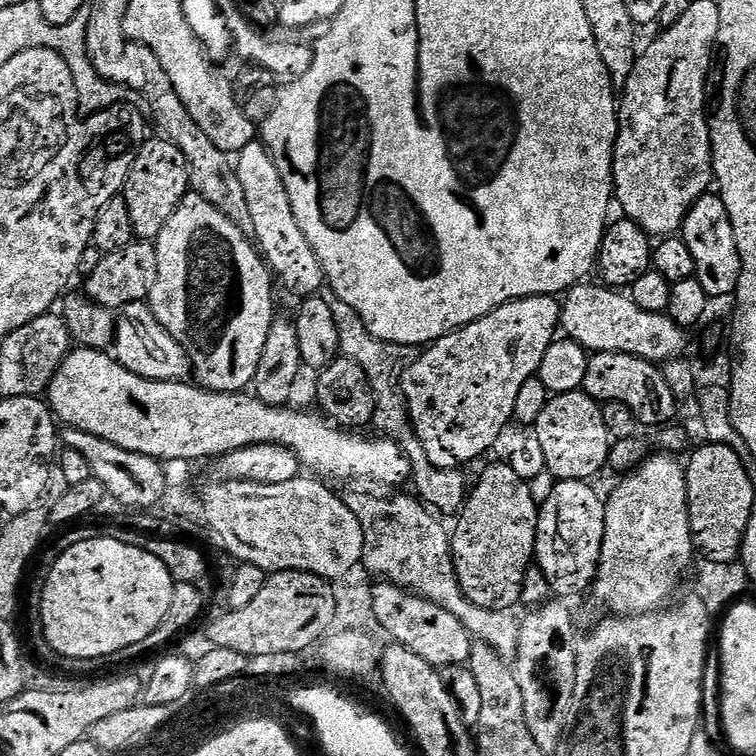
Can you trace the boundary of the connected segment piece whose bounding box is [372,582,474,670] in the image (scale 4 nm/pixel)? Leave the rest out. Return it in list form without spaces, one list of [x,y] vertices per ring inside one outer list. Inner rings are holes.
[[[377,583],[372,593],[377,625],[381,629],[384,627],[389,641],[406,646],[406,650],[418,654],[418,658],[426,658],[426,662],[430,662],[438,670],[459,664],[467,665],[474,638],[466,630],[466,626],[462,626],[462,622],[454,618],[454,614],[450,614],[450,610],[442,610],[442,606],[423,600],[397,584]]]

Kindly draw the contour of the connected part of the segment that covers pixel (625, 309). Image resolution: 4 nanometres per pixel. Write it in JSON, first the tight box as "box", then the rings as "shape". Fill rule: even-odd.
{"box":[560,282,688,366],"shape":[[[581,282],[568,289],[560,306],[560,328],[569,340],[578,342],[589,353],[617,352],[650,360],[660,366],[666,360],[683,357],[688,348],[686,328],[663,312],[648,313],[639,309],[631,295],[608,286]]]}

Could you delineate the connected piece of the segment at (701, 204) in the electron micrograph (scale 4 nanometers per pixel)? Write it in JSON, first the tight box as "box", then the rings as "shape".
{"box":[682,194,741,298],"shape":[[[705,194],[692,204],[684,219],[682,238],[694,254],[695,278],[701,283],[706,295],[709,298],[731,297],[739,284],[741,262],[731,218],[719,194]]]}

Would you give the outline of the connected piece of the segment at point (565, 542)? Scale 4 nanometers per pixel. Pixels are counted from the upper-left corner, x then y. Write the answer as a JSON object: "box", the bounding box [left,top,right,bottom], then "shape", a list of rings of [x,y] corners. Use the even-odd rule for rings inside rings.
{"box":[535,480,606,598],"shape":[[[556,480],[553,488],[549,490],[548,497],[543,497],[539,505],[540,517],[536,531],[535,563],[540,566],[543,574],[549,580],[553,593],[560,598],[576,596],[579,592],[587,593],[591,589],[596,571],[600,565],[602,542],[606,530],[606,514],[604,513],[605,501],[586,480]]]}

